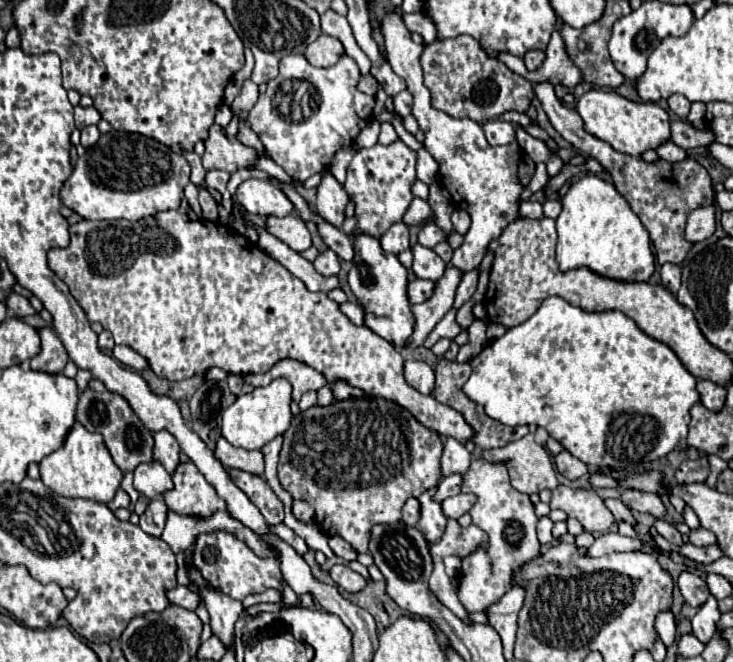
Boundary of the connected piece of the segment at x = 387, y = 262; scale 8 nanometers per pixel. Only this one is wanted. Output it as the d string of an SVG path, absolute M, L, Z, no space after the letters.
M354 233L354 259L352 269L348 273L348 283L352 293L360 299L362 307L366 309L366 325L386 341L396 347L402 347L414 327L414 317L410 311L408 295L406 295L406 267L398 261L394 253L386 253L380 245L380 239L370 237L368 233Z

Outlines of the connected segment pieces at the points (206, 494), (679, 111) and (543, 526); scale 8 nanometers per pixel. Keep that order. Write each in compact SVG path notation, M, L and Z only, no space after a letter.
M188 461L180 463L172 475L174 489L164 493L168 509L182 515L210 515L212 511L226 509L224 499L218 497L216 489L202 477L198 467Z
M672 95L668 99L668 105L670 109L680 117L680 119L686 119L688 113L690 113L690 101L684 97L684 95Z
M542 517L538 521L538 541L542 545L550 545L554 543L554 535L552 535L552 521L548 517Z

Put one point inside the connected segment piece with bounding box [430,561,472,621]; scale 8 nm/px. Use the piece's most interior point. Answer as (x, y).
(440, 585)

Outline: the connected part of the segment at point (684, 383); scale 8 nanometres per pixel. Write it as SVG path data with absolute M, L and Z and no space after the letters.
M548 297L542 301L540 309L526 319L524 323L510 327L500 339L490 341L482 353L478 353L478 357L474 357L470 361L472 365L472 375L464 385L464 393L480 403L486 411L488 417L500 421L502 425L538 425L544 427L550 437L554 437L566 451L570 451L574 457L578 457L582 463L586 463L592 469L598 467L610 467L610 469L634 469L634 467L642 467L646 463L654 463L662 457L666 457L670 451L674 451L684 435L688 435L688 423L690 423L690 407L694 403L698 403L700 395L696 391L696 377L690 375L686 371L686 367L682 365L682 361L676 357L676 353L666 345L660 343L652 337L648 337L642 329L638 329L638 325L626 317L624 313L618 311L602 311L602 313L586 313L586 309L578 309L576 305L570 305L568 301L560 299L560 297Z

